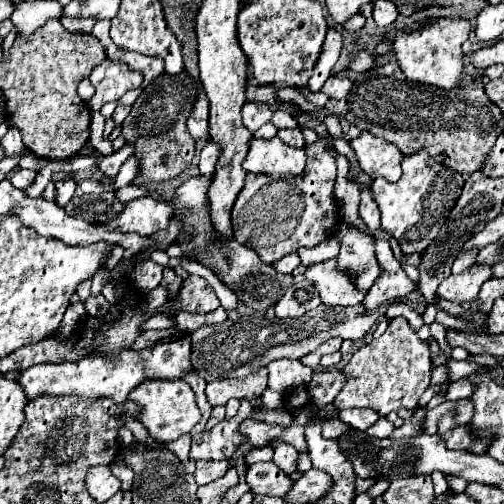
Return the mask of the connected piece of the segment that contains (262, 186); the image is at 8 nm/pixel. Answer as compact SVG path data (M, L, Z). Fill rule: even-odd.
M321 140L307 146L305 152L307 166L303 176L267 178L261 174L247 174L245 186L233 204L233 238L243 246L253 248L265 264L273 264L281 256L295 252L299 246L317 246L331 236L335 224L341 220L339 206L333 196L333 180L337 172L335 156L325 150Z

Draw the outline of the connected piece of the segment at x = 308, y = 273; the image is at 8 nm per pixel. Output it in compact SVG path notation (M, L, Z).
M335 258L309 266L305 270L305 278L313 282L321 302L327 306L355 306L365 296L365 292L355 292L355 288L351 288L351 280L335 268Z

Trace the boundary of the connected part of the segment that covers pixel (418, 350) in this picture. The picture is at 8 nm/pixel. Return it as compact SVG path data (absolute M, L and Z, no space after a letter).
M393 318L381 338L361 346L345 364L345 368L341 368L345 376L345 386L335 396L333 404L339 410L373 408L381 416L399 410L401 406L415 410L419 406L421 394L431 382L431 366L433 364L429 346L419 340L405 318Z

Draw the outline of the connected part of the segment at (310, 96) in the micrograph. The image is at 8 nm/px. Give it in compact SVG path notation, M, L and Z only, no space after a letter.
M306 86L305 88L297 89L308 99L308 101L316 106L324 107L329 100L329 97L322 92L312 93L309 90L308 86Z

